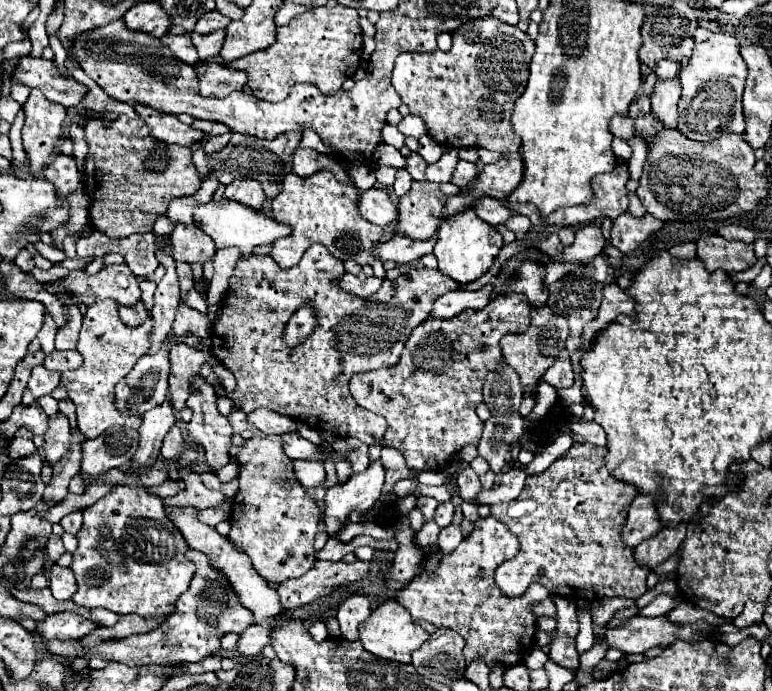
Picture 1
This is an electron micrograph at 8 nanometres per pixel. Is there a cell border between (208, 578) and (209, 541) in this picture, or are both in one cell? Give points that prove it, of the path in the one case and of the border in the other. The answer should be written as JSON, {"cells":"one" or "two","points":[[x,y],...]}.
{"cells":"two","points":[[189,548],[205,553],[206,557],[210,559],[210,565],[213,565],[214,569],[221,570],[234,590]]}

